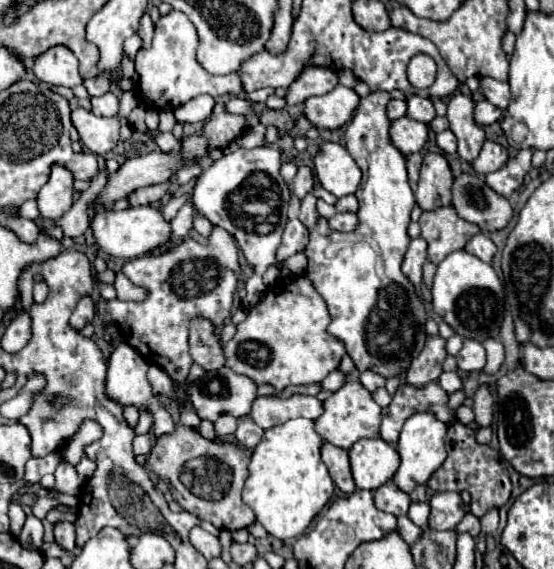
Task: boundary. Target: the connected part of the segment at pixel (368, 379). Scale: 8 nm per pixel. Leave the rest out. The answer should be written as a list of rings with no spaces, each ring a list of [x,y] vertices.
[[[362,371],[362,373],[360,373],[360,383],[362,383],[368,391],[374,391],[374,389],[378,389],[378,387],[384,387],[386,379],[380,377],[380,375],[374,373],[374,371]]]

